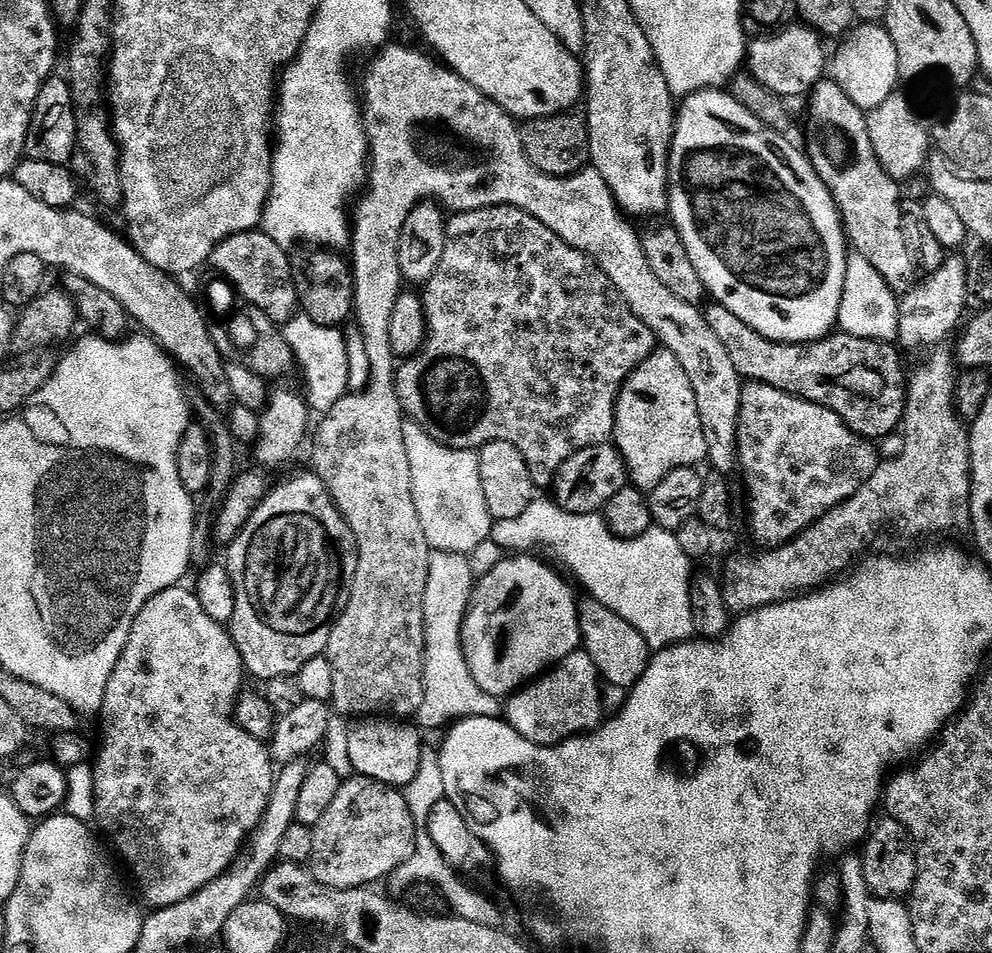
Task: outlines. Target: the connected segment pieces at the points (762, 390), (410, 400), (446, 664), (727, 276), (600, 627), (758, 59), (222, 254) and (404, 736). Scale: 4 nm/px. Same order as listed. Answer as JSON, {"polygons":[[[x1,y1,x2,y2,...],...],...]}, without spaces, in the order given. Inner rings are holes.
{"polygons":[[[748,382,740,389,740,425,736,431,738,472,744,475,748,495,748,528,761,549,777,548,809,528,822,514,848,500,882,463,877,445,844,425,829,408,791,396,769,384]],[[479,208,473,212,457,211,455,214,449,215,446,220,444,229,446,238,446,246,442,250,442,258,438,262,438,270,434,270,434,274,426,281,422,288,422,299,424,302,424,318,426,321,426,339,419,352,415,356,405,359,396,370,396,394,400,399,400,407,405,413,420,427,425,428,438,442,442,442,447,448,466,448,469,450,479,450,490,442,510,442,510,446,514,446,522,454,522,458,526,462,526,466,530,470,530,478,536,483,537,489,551,489,556,479,556,472,562,467,566,461,574,454,578,454,578,450,586,450,595,444,602,444,613,439,616,431,616,399,620,393,620,387,624,385,629,374,643,362,647,356,657,351,658,341,654,333,650,330,650,326,646,326,646,322,642,322,631,312,628,305,616,295,608,279,602,274,602,270,597,264,591,260,585,252,572,248,565,240,558,238,558,234,554,234,554,230,550,230,546,226,542,226,542,222,538,222,538,218,534,218,530,214,526,214,520,208]],[[431,551,427,560,426,590,423,591,423,630,424,630,424,656,423,656,423,702,416,712,414,720,421,728,443,729,457,720,466,717,494,717,499,719,504,712,503,703,499,697,486,694,475,682,470,672,469,664,465,660,464,648,461,646,461,626,468,611,468,604,472,598,476,576,472,574,470,560,462,555,446,551]],[[709,90,707,92,696,92,693,96,685,96,679,101,678,111,676,114,676,126,672,130,672,148,668,151,668,212,670,213,670,223,676,232,682,238,682,242,686,246,686,254,690,254,690,262,694,262,694,270,698,270,698,278,702,278,704,283,704,291,715,303,726,306,726,310,730,310,730,314,734,314,738,319,746,321,758,334,762,334,771,340,777,340,779,344,813,344,815,340,823,340,837,327,836,319,838,318,838,306,842,302,842,282,846,278,846,258,849,249,846,247,846,237,840,222,840,214,836,209,836,205,832,203,832,195,829,194,827,188,819,182,813,182,811,179,803,180,780,155,783,154,784,148,775,140,773,133,762,122,758,122,758,118,754,118,754,114,750,114,744,106,742,106,735,98,724,90]],[[584,598,578,604,580,610,580,642,582,651,594,662,601,681,616,688,631,689,640,680,650,659,647,642,628,622,618,618,614,610,602,606,596,600]],[[789,23,773,31,765,40,756,40,746,48,746,72,753,80,778,97,807,97,812,87,825,79,830,63,830,52,824,49,825,37,803,23]],[[263,230,239,232,226,238,212,251,210,264,232,285,241,301,244,299,249,306,260,311,275,325,283,326,297,315,296,287,289,253]],[[365,717,355,721,346,734,346,750,354,772,392,787,406,787,418,772,424,747,420,735,421,731,415,725,396,718]]]}

